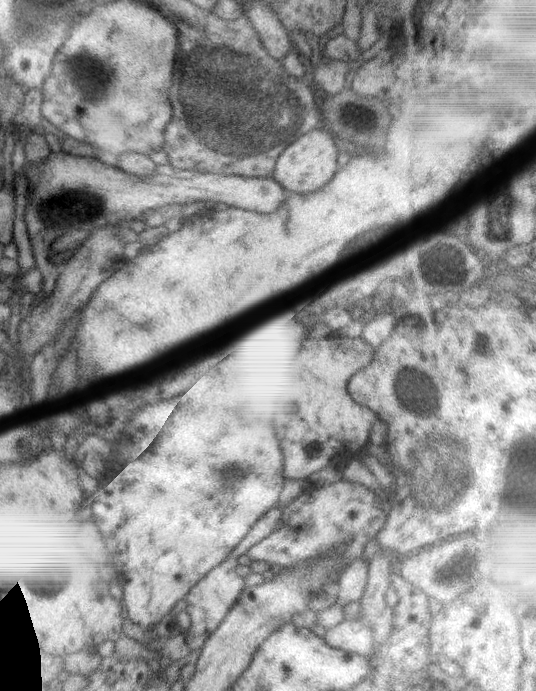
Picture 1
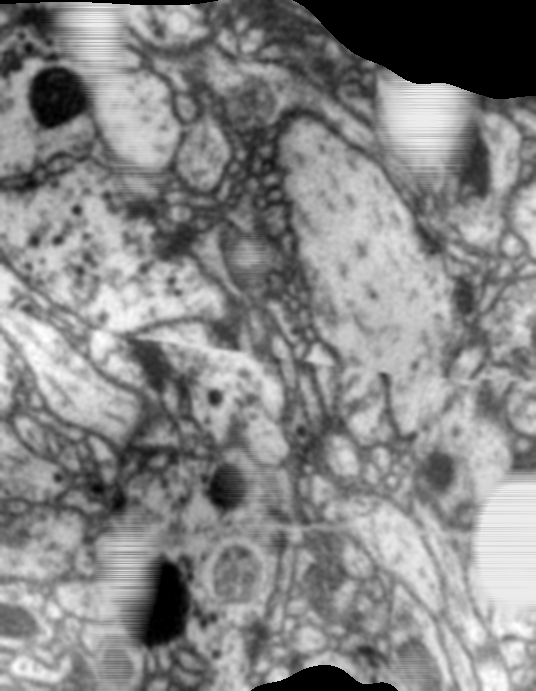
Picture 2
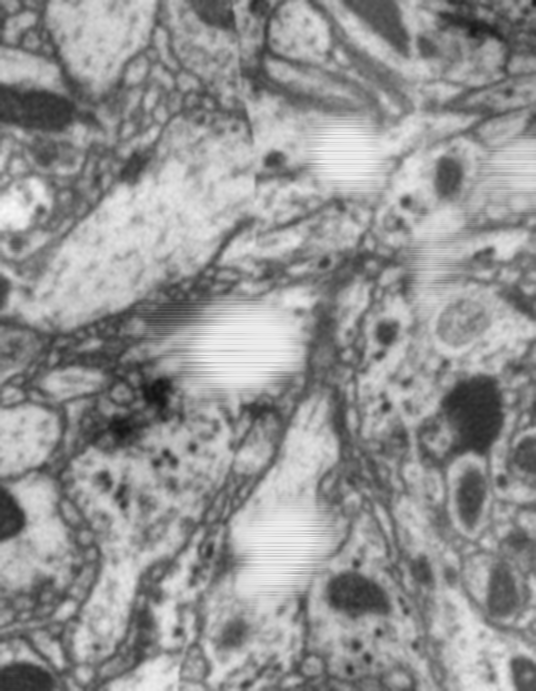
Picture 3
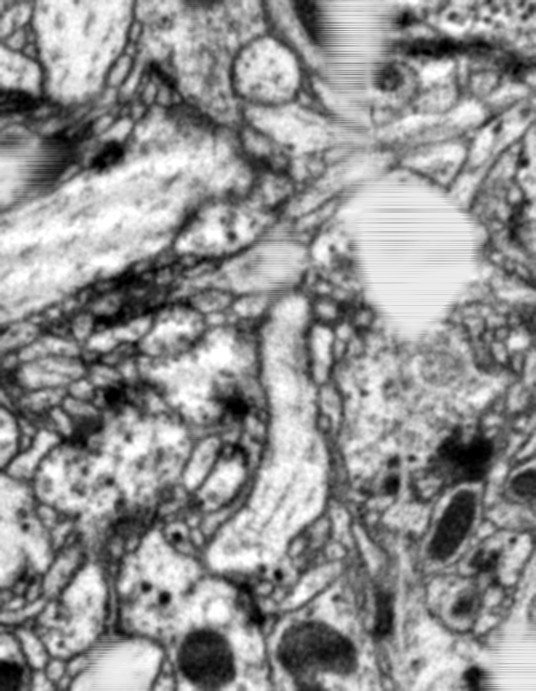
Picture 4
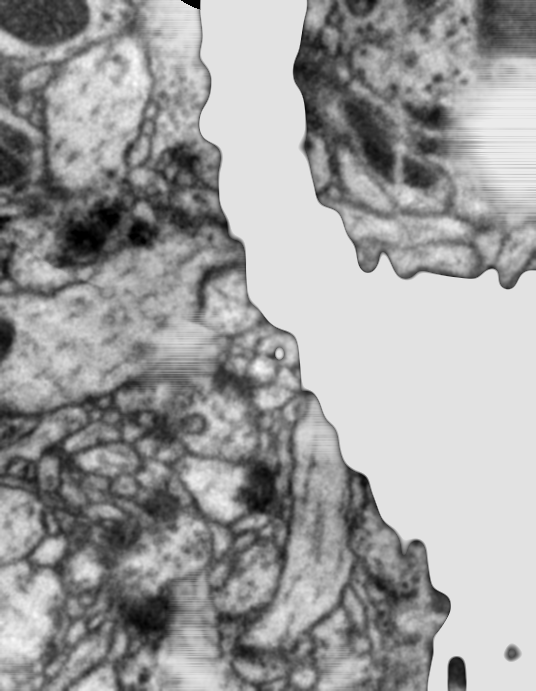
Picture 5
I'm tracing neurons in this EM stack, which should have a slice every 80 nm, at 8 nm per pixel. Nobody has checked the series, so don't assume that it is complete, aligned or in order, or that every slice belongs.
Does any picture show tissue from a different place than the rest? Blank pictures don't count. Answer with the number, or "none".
none

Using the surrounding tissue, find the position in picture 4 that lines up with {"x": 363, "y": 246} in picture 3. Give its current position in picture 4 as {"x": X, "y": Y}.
{"x": 306, "y": 287}

